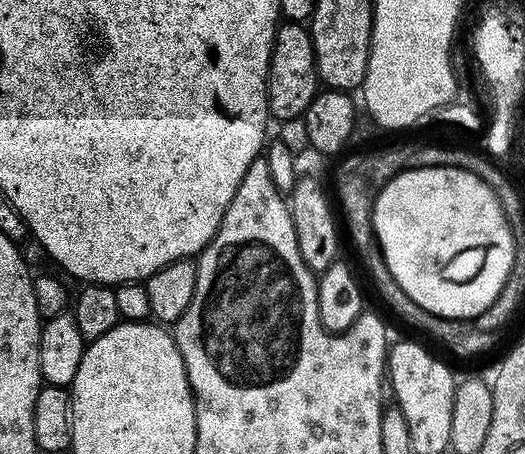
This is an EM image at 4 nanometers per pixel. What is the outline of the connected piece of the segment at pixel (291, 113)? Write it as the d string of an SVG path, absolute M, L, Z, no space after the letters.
M284 22L277 27L268 67L268 110L280 120L299 121L318 91L312 33L303 23Z

